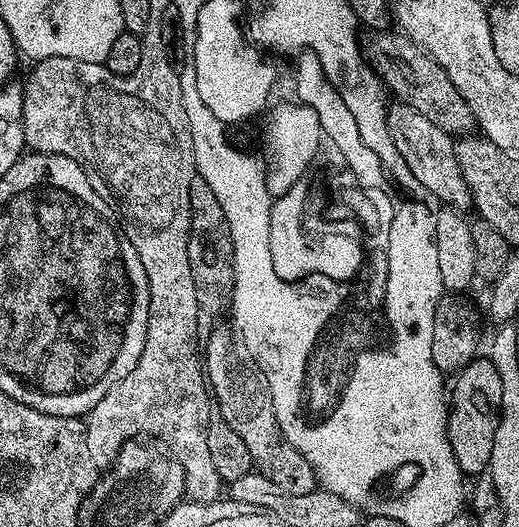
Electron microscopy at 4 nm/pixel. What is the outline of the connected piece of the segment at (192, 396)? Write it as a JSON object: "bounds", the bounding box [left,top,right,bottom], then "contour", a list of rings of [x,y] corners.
{"bounds":[22,52,221,502],"contour":[[[141,52],[141,62],[143,70],[139,74],[133,72],[129,76],[117,76],[109,72],[109,68],[102,62],[82,62],[81,60],[69,60],[68,58],[46,58],[32,65],[31,75],[27,82],[22,83],[23,88],[23,141],[36,154],[56,154],[57,156],[69,156],[85,172],[89,184],[93,184],[93,192],[105,200],[114,210],[119,218],[119,227],[123,234],[137,248],[137,256],[141,256],[141,265],[145,268],[145,276],[149,280],[149,324],[147,325],[147,339],[145,348],[141,348],[141,360],[85,416],[87,427],[87,443],[89,444],[89,457],[93,459],[93,464],[99,471],[110,468],[115,457],[119,454],[119,449],[128,440],[138,439],[146,436],[148,439],[160,438],[164,442],[162,445],[169,451],[171,457],[176,458],[185,472],[187,488],[186,497],[193,502],[217,502],[220,501],[221,483],[217,476],[217,468],[213,468],[213,460],[209,453],[209,400],[212,395],[205,377],[205,362],[201,357],[201,339],[197,332],[197,288],[193,288],[193,272],[189,268],[189,252],[187,251],[187,241],[189,240],[189,228],[191,227],[191,213],[189,212],[189,184],[197,177],[195,169],[195,145],[191,143],[191,129],[187,127],[187,117],[185,107],[182,104],[181,84],[179,83],[179,70],[173,66],[172,55],[163,58],[163,54],[145,54]]]}

